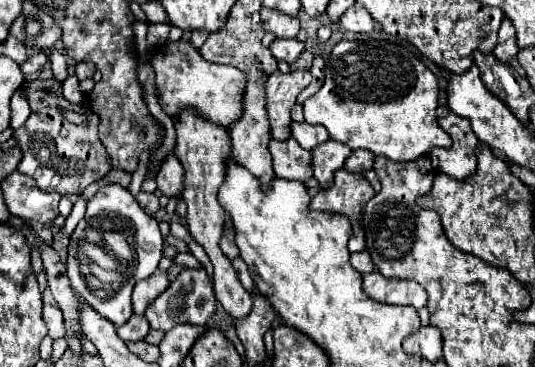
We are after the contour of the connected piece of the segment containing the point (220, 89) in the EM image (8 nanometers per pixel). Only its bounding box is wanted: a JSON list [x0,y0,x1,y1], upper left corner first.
[150,41,246,127]

